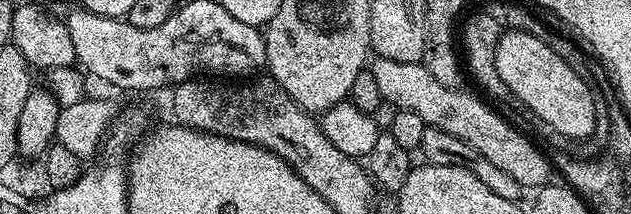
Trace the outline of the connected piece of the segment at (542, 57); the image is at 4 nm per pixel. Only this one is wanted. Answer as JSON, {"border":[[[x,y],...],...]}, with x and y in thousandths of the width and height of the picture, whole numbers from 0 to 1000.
{"border":[[[805,140],[794,164],[786,220],[786,304],[807,435],[818,449],[857,561],[887,636],[926,654],[945,617],[945,467],[938,453],[933,379],[924,374],[897,285],[865,196],[823,140]]]}

